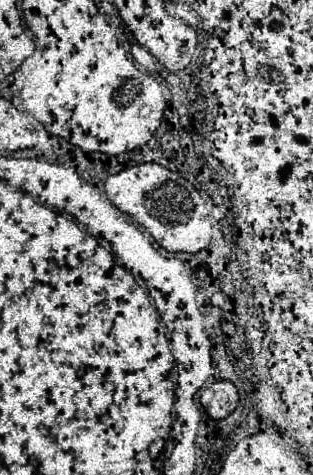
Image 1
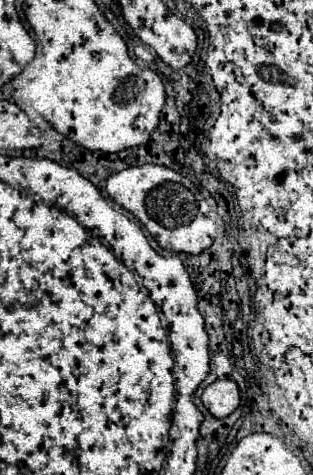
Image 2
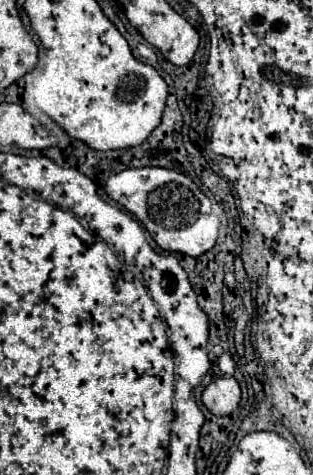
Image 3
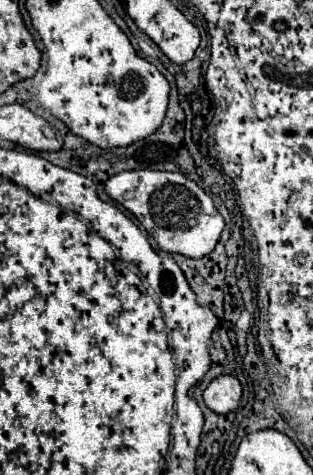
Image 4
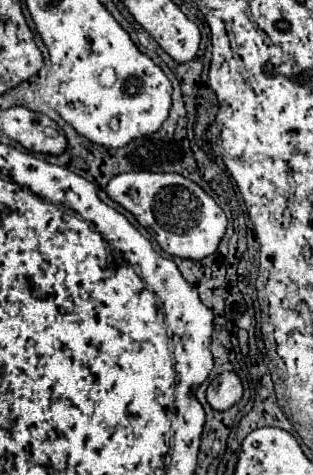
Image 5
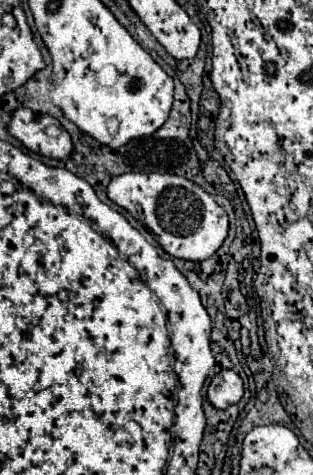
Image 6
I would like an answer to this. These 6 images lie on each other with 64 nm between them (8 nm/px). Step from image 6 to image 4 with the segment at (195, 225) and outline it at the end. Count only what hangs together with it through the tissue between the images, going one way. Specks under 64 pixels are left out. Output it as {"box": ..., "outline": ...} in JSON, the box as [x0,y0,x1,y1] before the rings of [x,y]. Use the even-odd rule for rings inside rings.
{"box":[106,172,224,258],"outline":[[[120,172],[106,182],[106,194],[130,210],[148,232],[154,232],[154,240],[164,252],[202,258],[214,250],[224,230],[224,218],[216,210],[212,198],[182,172]]]}

